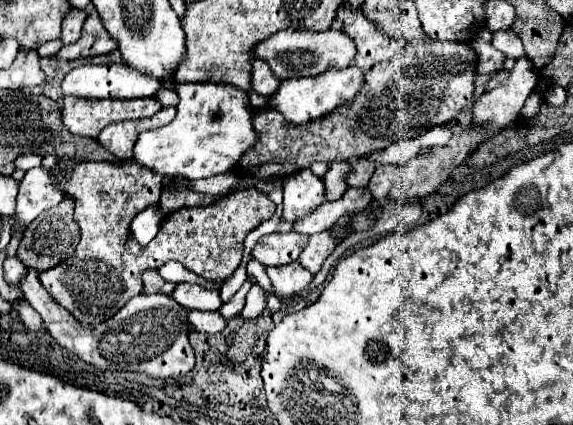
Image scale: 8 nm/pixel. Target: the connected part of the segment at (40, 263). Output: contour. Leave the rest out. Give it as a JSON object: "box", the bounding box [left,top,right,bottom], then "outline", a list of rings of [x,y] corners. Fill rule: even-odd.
{"box":[16,197,80,271],"outline":[[[64,197],[60,205],[40,213],[40,217],[36,217],[26,233],[24,233],[24,239],[18,247],[18,253],[16,257],[30,269],[36,269],[36,271],[46,271],[46,269],[52,269],[56,265],[60,265],[64,259],[72,257],[78,241],[80,241],[80,229],[78,225],[74,223],[72,219],[74,215],[74,205],[72,205],[72,199],[70,197]]]}

